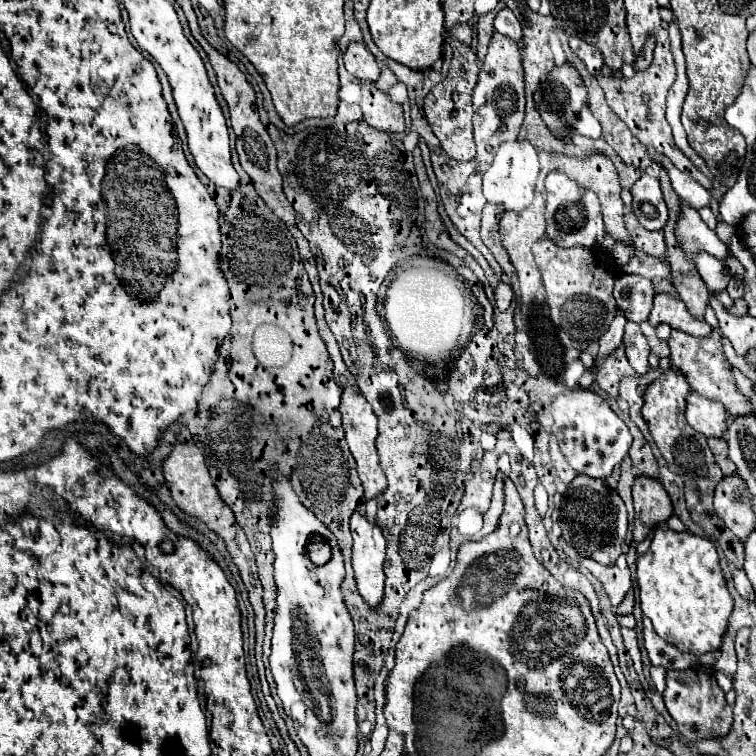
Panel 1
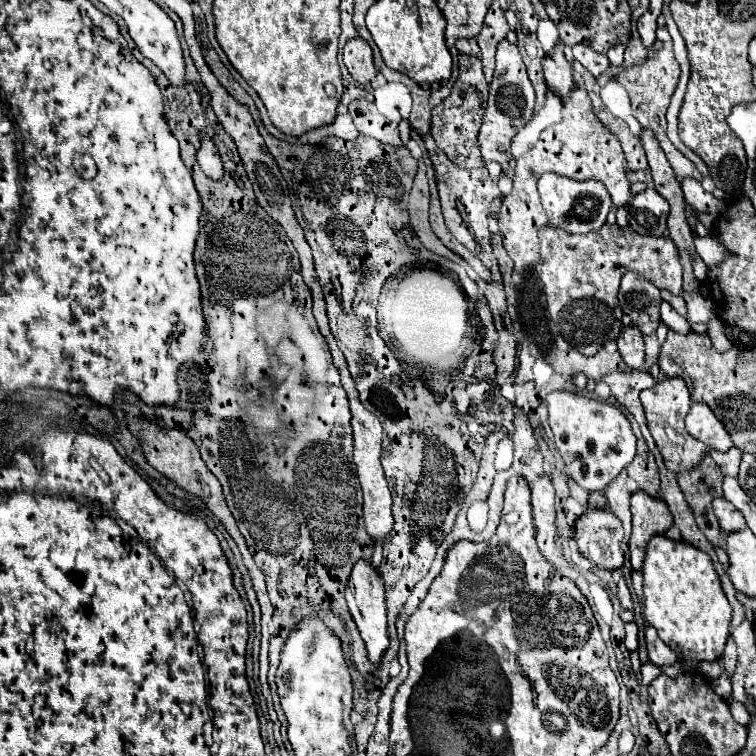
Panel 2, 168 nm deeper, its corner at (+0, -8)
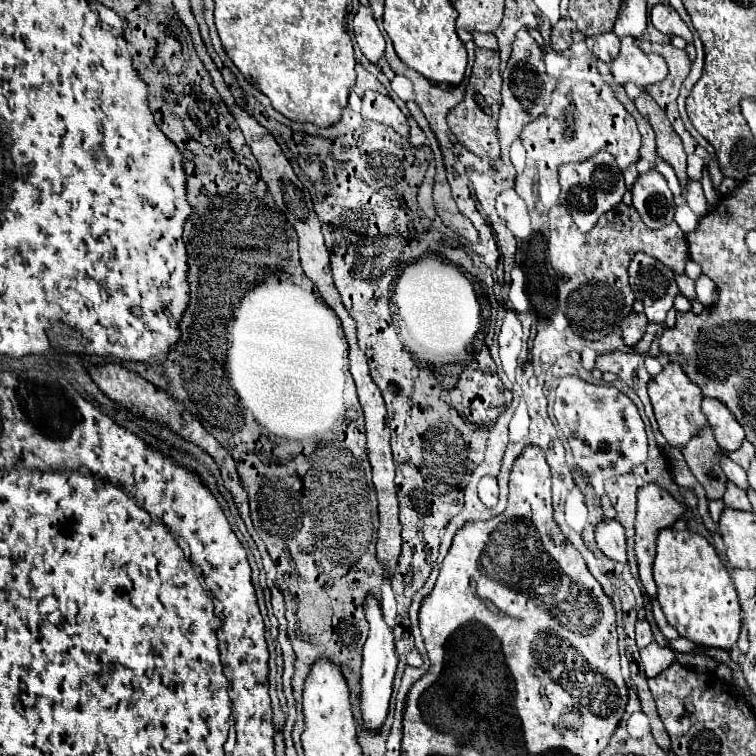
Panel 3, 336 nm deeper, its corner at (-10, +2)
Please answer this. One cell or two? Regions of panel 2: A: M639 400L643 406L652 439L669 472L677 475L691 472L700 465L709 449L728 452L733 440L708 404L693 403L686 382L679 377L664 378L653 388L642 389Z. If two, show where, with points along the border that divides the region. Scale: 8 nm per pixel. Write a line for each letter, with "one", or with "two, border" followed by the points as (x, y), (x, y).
A: two, border (693, 403), (684, 418), (685, 430), (708, 449)

